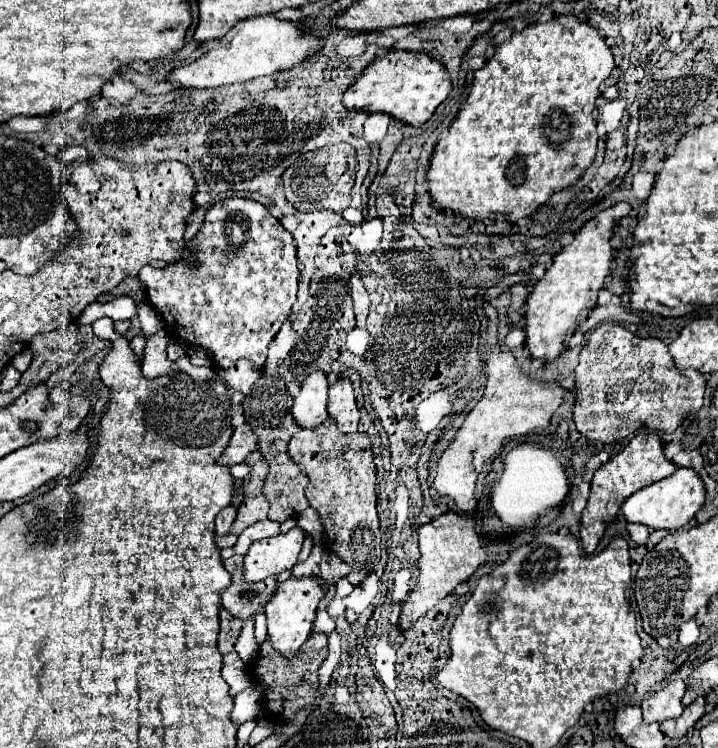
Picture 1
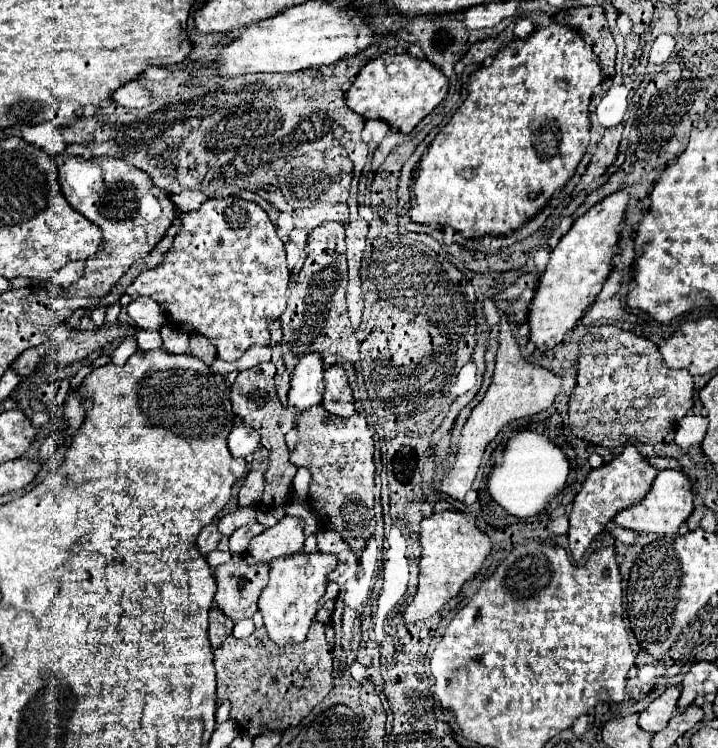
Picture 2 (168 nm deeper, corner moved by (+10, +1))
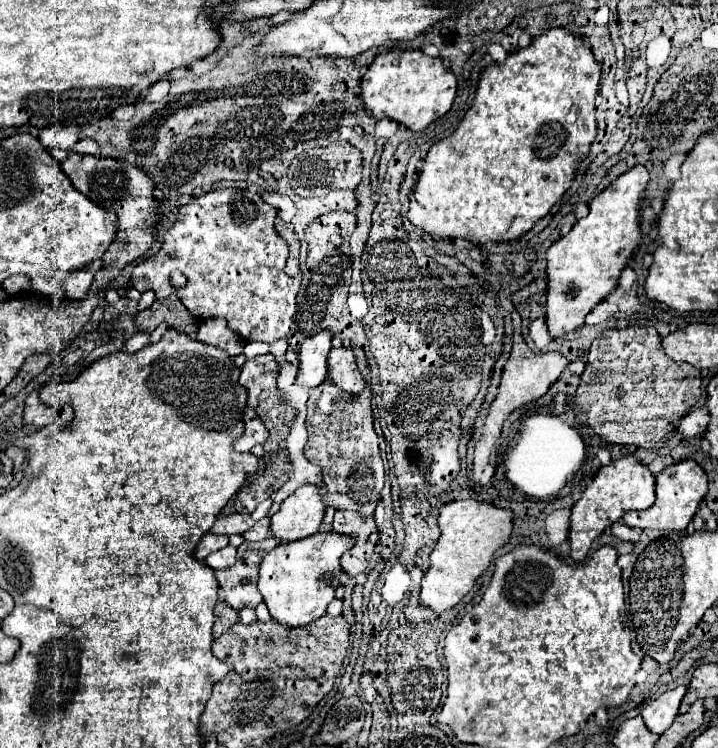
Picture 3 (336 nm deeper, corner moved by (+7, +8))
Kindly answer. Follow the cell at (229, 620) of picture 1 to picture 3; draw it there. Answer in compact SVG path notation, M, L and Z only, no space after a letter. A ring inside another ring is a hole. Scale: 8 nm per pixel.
M220 601L220 603L216 605L214 615L216 615L214 629L212 629L212 635L214 635L214 637L220 637L224 631L228 631L228 629L238 621L238 611L232 609L230 605L226 605L224 601Z

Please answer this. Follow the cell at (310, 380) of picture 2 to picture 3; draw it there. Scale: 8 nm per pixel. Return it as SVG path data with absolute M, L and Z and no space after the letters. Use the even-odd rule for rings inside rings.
M320 331L302 343L296 385L312 389L326 379L326 357L330 351L330 339L332 337L328 331Z

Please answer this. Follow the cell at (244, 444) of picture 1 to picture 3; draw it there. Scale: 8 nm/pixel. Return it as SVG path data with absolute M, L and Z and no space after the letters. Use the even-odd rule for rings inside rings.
M254 417L244 425L244 433L242 433L242 437L238 437L234 441L234 449L236 451L250 451L254 445L264 443L266 437L268 437L266 427L262 425L262 421L258 417Z

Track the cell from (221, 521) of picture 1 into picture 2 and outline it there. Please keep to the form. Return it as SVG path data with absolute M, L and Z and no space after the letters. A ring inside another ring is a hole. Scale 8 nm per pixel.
M213 522L213 524L209 524L201 530L201 534L197 538L197 548L199 548L199 552L203 552L203 556L207 556L209 552L213 552L217 548L219 540L221 540L221 534L215 528L215 522Z

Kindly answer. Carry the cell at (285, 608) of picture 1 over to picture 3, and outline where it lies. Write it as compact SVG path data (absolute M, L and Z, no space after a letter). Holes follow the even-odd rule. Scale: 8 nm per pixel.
M326 531L326 533L314 533L302 541L280 543L276 549L272 549L262 559L260 577L258 577L258 591L262 593L272 619L286 627L306 627L316 619L320 619L326 613L328 603L334 599L334 589L338 587L338 573L342 571L340 557L350 547L352 547L352 539L348 539L348 535L336 535L332 531Z

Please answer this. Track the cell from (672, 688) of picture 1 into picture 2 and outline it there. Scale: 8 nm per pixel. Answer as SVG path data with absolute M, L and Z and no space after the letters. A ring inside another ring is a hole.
M669 686L659 698L655 698L647 710L643 710L639 714L639 726L647 732L661 732L671 716L675 714L677 708L677 700L679 700L679 690L675 686Z

